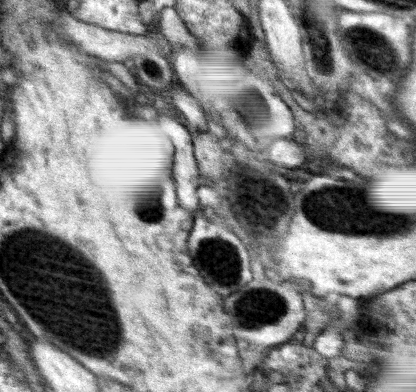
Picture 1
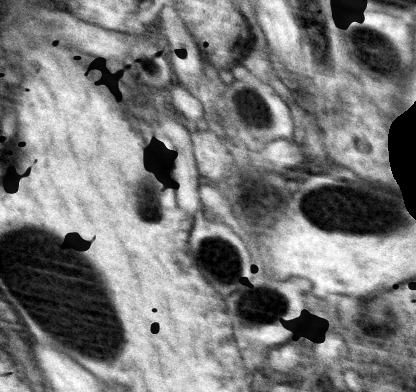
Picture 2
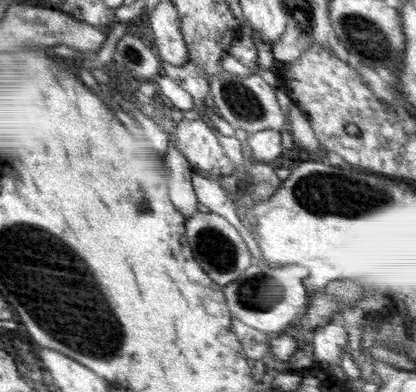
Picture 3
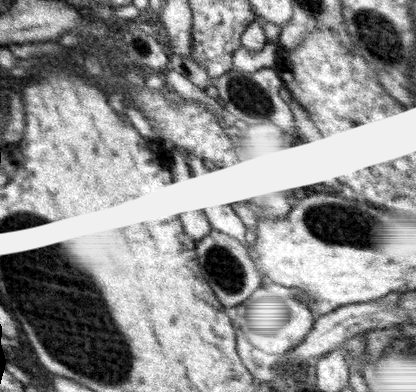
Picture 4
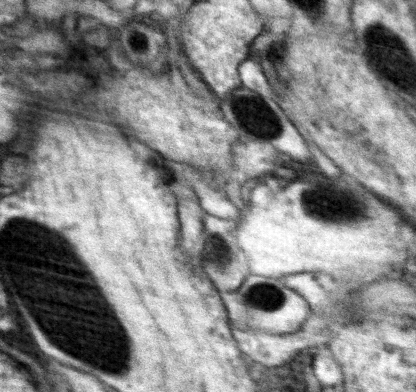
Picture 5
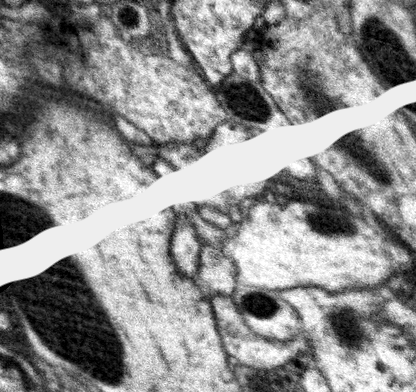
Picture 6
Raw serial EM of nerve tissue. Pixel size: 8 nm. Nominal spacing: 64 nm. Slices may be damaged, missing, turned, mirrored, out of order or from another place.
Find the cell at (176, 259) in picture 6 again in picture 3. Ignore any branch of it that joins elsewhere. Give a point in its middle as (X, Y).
(179, 175)

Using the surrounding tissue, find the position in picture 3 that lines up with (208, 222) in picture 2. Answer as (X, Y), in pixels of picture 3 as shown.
(202, 214)

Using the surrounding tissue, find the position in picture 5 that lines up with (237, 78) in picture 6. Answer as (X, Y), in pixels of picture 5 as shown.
(247, 92)

